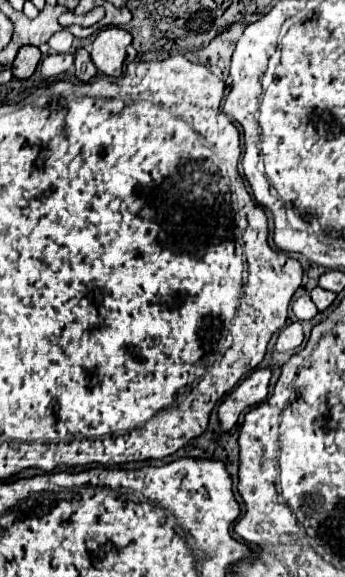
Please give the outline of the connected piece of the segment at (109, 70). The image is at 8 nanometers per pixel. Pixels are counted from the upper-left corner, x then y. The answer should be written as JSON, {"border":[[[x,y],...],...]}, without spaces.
{"border":[[[120,27],[104,29],[92,43],[92,61],[106,77],[120,77],[126,59],[126,47],[132,43],[132,35]]]}

